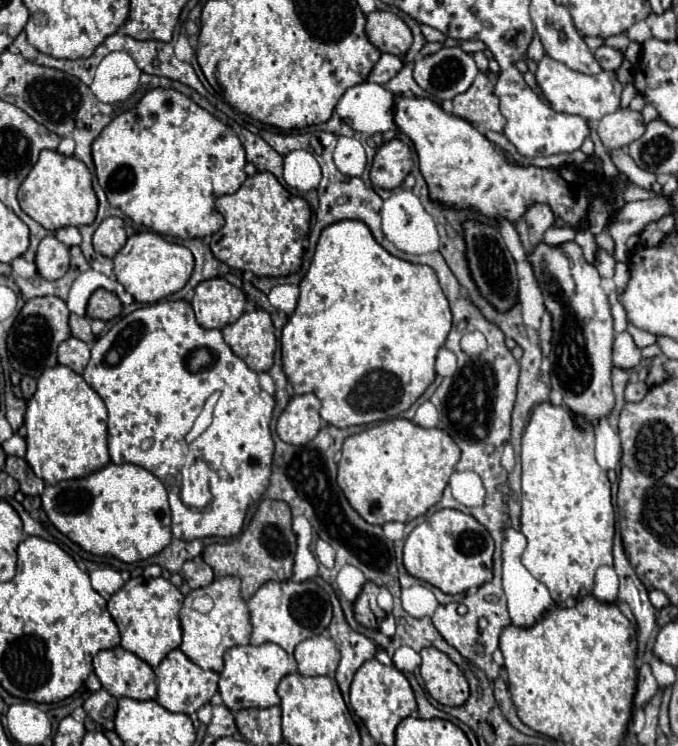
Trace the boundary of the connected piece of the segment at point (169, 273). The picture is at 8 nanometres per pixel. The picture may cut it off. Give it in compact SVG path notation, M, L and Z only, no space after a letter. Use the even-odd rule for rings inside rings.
M141 231L131 235L123 245L123 249L113 257L113 263L117 281L139 303L157 303L163 297L183 289L193 271L193 255L187 247L165 241L161 235L151 231Z

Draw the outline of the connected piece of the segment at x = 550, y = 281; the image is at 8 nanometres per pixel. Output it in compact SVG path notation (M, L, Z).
M541 243L527 259L543 291L545 307L553 317L553 349L549 355L551 389L561 391L563 405L571 413L595 423L607 417L615 403L611 391L611 347L615 331L611 307L601 287L601 275L593 265L585 263L577 243L565 243L561 247Z

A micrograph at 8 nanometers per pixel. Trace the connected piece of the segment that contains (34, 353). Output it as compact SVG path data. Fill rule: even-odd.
M35 297L23 305L19 311L9 337L7 337L7 349L9 349L9 361L15 371L21 375L39 377L43 369L57 365L57 347L61 341L69 339L69 309L63 299L59 297Z

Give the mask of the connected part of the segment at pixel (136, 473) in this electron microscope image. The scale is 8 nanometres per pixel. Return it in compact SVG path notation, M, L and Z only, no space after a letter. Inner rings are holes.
M107 463L89 477L45 487L43 509L49 521L73 543L93 555L113 555L135 563L157 555L171 543L171 513L163 483L147 469L131 463Z

